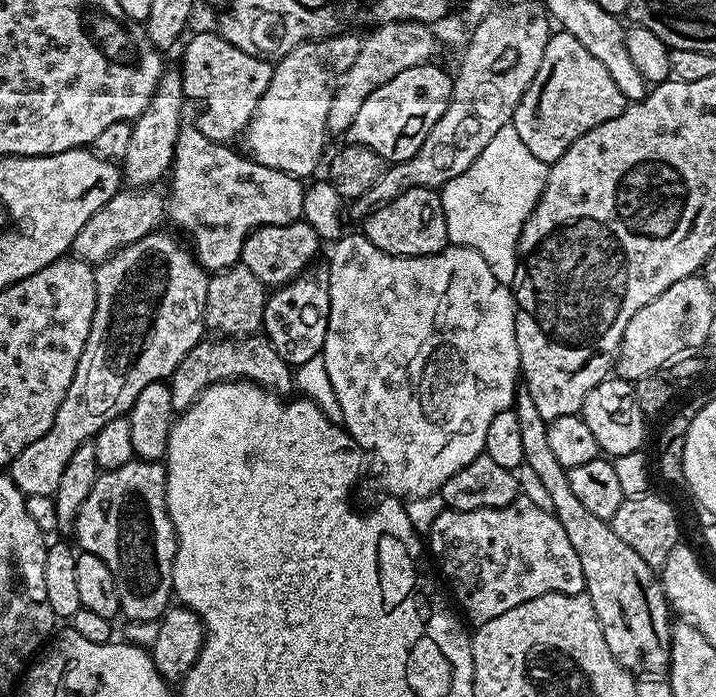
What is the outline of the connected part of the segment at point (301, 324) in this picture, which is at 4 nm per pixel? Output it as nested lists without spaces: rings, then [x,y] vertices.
[[[316,262],[269,295],[264,307],[262,332],[268,337],[270,346],[278,350],[282,362],[297,366],[323,353],[329,318],[330,274],[327,263]]]

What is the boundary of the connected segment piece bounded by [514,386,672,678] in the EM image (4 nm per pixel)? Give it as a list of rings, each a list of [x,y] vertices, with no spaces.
[[[523,386],[517,387],[514,411],[522,433],[524,463],[528,464],[530,470],[534,470],[534,474],[538,474],[538,479],[546,485],[546,491],[550,493],[550,499],[554,502],[551,513],[558,518],[558,522],[562,522],[562,530],[566,530],[566,538],[570,538],[570,546],[574,546],[582,562],[586,595],[594,606],[596,617],[600,619],[602,634],[606,638],[606,646],[610,646],[610,654],[614,654],[614,658],[622,667],[633,674],[649,672],[647,674],[649,677],[656,678],[667,673],[672,648],[672,624],[670,619],[668,620],[670,605],[657,573],[646,562],[642,562],[642,558],[638,558],[638,554],[634,554],[634,550],[630,550],[630,546],[626,546],[626,542],[622,542],[618,534],[614,534],[609,521],[590,514],[590,510],[586,510],[586,506],[582,506],[582,502],[574,498],[574,490],[570,490],[568,485],[568,469],[563,468],[558,458],[554,458],[554,454],[550,451],[548,421],[542,418],[542,414],[538,414],[534,398],[530,398],[527,388]]]

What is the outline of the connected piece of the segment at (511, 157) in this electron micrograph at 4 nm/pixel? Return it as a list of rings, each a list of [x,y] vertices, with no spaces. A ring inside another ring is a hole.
[[[512,124],[502,126],[490,142],[486,142],[486,148],[474,158],[472,165],[458,178],[446,182],[443,188],[439,189],[440,201],[446,214],[446,226],[448,227],[448,238],[453,245],[461,248],[473,248],[486,258],[486,266],[490,266],[494,278],[498,282],[512,285],[514,282],[514,270],[516,269],[516,247],[520,241],[520,231],[530,218],[542,190],[546,186],[549,165],[543,164],[530,150],[526,150],[522,138],[518,138],[518,130]]]

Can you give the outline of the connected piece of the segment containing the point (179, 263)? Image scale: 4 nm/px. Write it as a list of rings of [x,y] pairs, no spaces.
[[[164,231],[151,232],[146,234],[146,238],[142,238],[125,248],[119,248],[108,259],[100,261],[96,268],[96,305],[94,306],[94,322],[90,326],[90,338],[86,338],[86,350],[82,350],[82,358],[74,370],[74,378],[70,382],[66,398],[62,398],[62,406],[58,406],[58,414],[54,414],[54,426],[50,426],[50,430],[46,434],[37,436],[34,442],[30,442],[30,446],[26,446],[26,450],[22,450],[22,454],[14,457],[11,464],[7,465],[6,468],[8,475],[12,477],[14,486],[18,486],[18,490],[23,492],[25,497],[33,496],[34,494],[46,494],[47,496],[55,497],[58,490],[58,482],[62,478],[63,472],[66,471],[66,462],[70,462],[70,457],[74,454],[74,450],[78,450],[78,446],[87,444],[96,437],[102,430],[102,426],[106,426],[106,422],[114,422],[114,418],[127,416],[129,410],[134,406],[134,398],[138,398],[138,394],[142,394],[144,387],[171,377],[172,371],[178,366],[178,362],[182,362],[182,358],[197,345],[198,341],[204,338],[206,329],[203,318],[209,275],[196,262],[193,253],[182,242],[183,247],[170,233]]]

